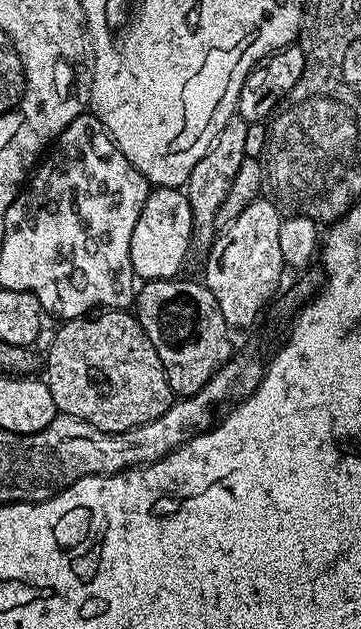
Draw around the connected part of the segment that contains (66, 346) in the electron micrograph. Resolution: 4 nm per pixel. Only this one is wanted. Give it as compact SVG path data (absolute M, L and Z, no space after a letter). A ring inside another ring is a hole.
M100 311L95 315L85 315L83 317L74 317L63 322L64 325L56 333L56 338L52 341L52 346L48 349L48 361L46 357L46 369L48 365L48 374L46 380L50 387L50 395L54 395L54 403L57 410L65 417L80 417L86 423L98 427L98 431L107 433L124 433L127 429L137 429L140 425L145 425L151 421L157 421L167 409L171 408L174 402L174 394L166 371L162 367L162 359L158 359L158 351L154 351L154 343L146 335L146 331L136 320L135 316L128 311Z

